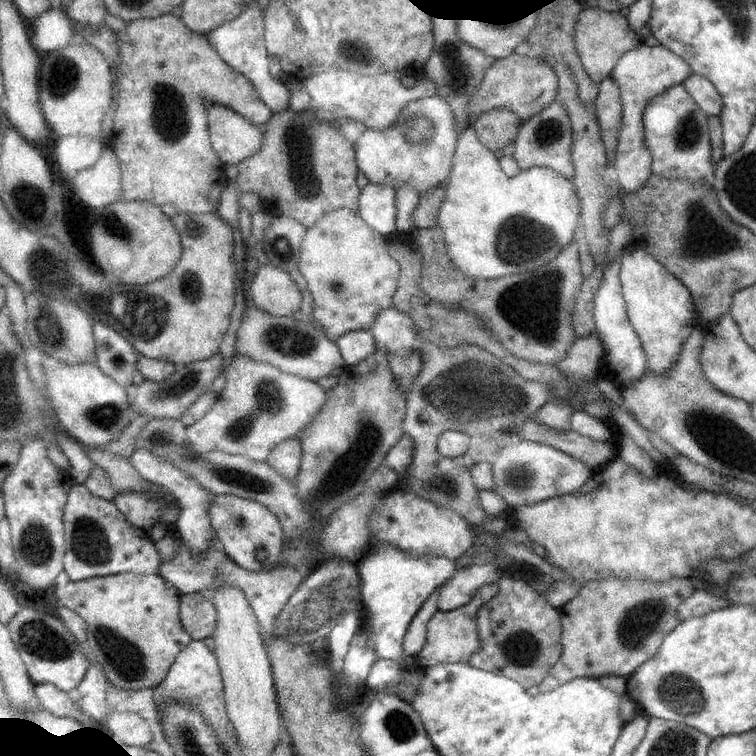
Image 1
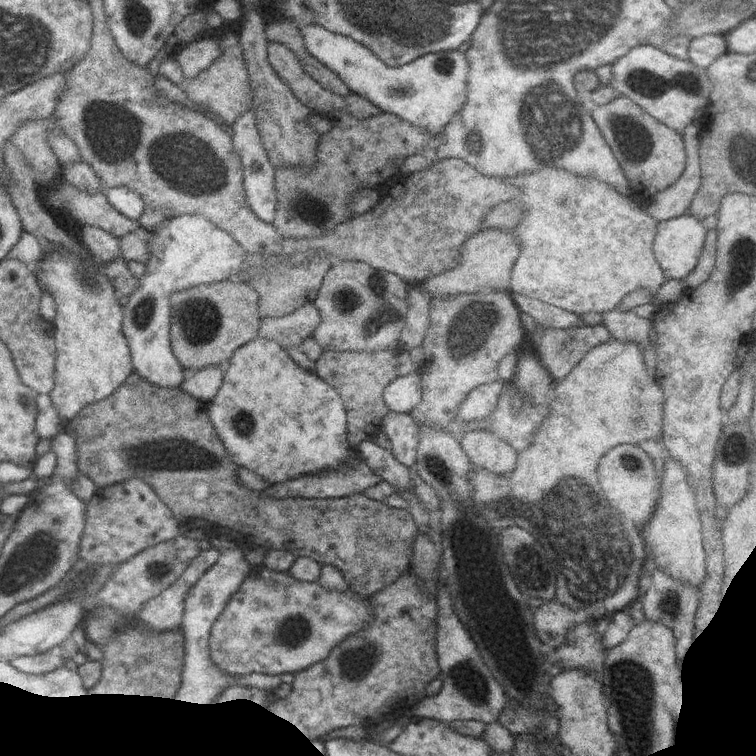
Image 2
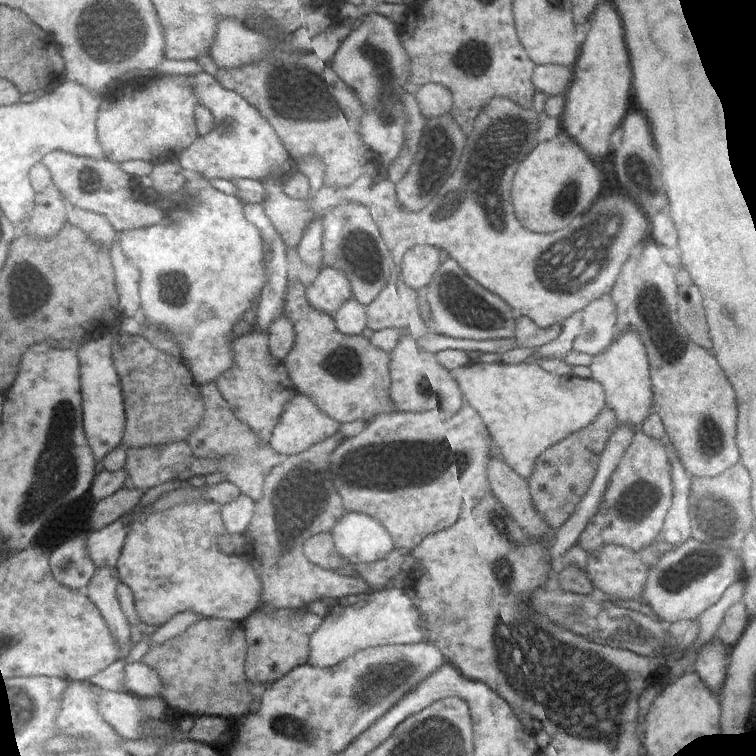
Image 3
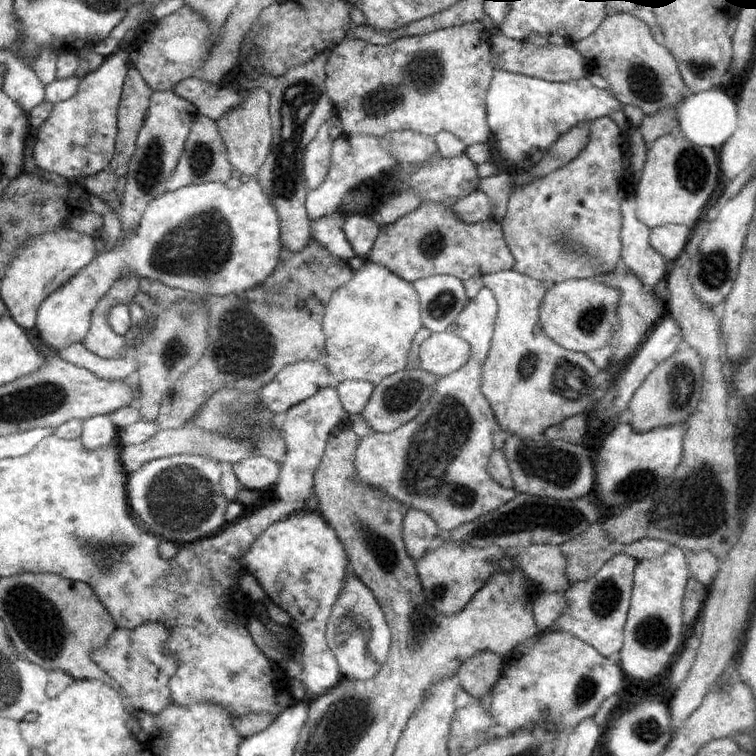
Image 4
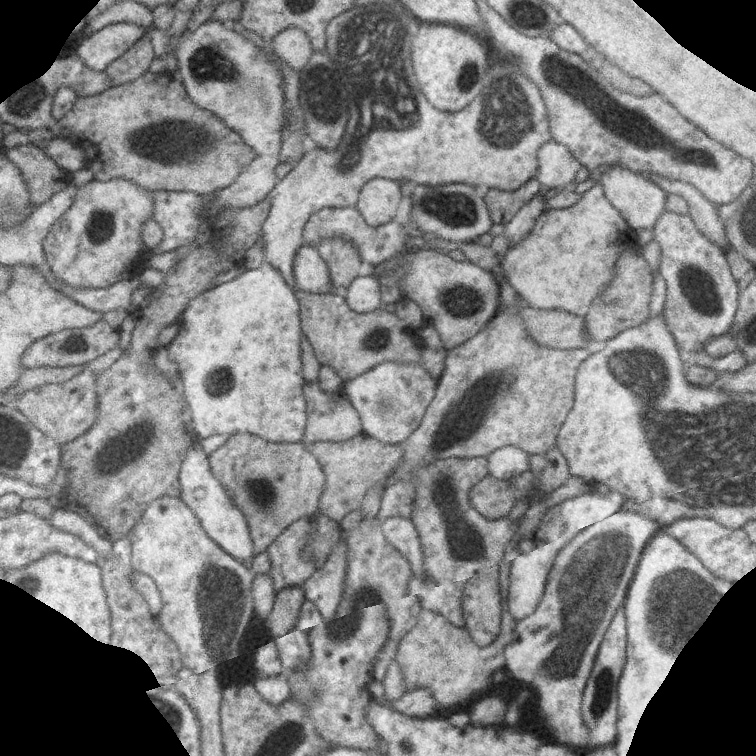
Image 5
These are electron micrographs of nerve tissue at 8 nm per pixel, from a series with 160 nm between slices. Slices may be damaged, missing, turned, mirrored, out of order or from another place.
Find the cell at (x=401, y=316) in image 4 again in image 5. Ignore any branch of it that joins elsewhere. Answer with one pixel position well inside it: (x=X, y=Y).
(x=376, y=246)

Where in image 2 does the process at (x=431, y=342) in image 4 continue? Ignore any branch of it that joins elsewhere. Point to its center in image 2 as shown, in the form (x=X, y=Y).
(x=486, y=451)

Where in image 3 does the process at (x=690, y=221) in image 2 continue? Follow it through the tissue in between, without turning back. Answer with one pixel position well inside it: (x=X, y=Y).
(x=621, y=371)

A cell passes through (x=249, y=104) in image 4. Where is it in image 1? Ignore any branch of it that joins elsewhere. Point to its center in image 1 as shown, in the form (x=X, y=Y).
(x=497, y=130)

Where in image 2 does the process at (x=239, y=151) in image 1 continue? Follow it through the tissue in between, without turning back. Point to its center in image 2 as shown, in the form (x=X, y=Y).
(x=551, y=620)

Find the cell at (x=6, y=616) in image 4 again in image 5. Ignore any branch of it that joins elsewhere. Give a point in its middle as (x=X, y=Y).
(x=439, y=657)

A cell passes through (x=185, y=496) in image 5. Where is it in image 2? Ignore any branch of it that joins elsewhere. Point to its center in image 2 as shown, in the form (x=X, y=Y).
(x=183, y=250)

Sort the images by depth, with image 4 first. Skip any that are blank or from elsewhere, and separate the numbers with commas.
4, 1, 3, 5, 2

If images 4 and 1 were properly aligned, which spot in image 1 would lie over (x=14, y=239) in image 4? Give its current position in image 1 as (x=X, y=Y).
(x=721, y=244)

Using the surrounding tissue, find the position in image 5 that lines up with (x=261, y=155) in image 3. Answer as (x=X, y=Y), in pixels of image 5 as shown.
(x=200, y=220)

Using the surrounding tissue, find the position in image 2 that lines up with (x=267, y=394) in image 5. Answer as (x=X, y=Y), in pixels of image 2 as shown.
(x=267, y=390)

